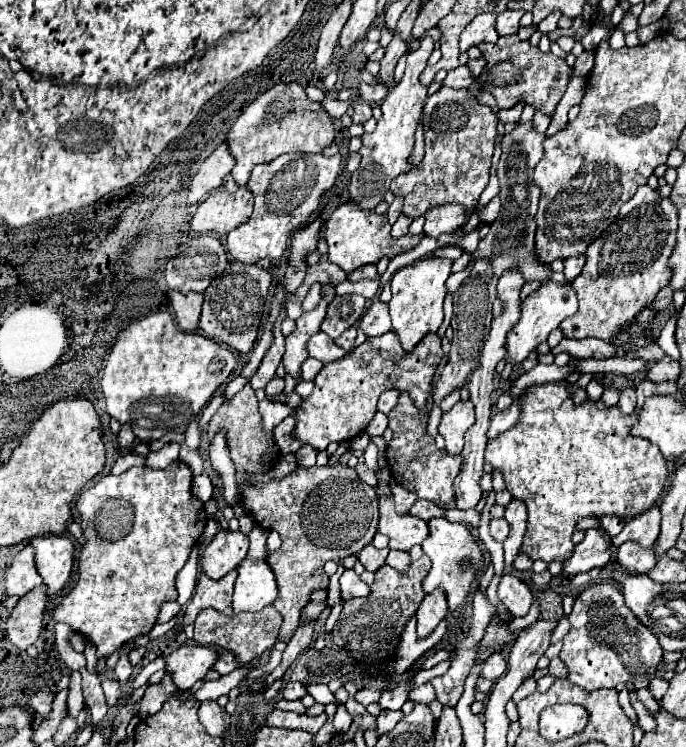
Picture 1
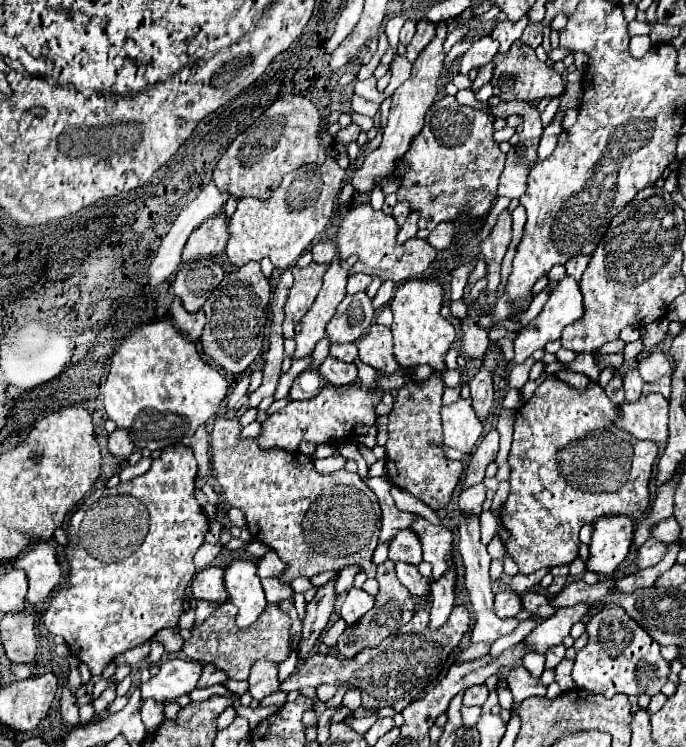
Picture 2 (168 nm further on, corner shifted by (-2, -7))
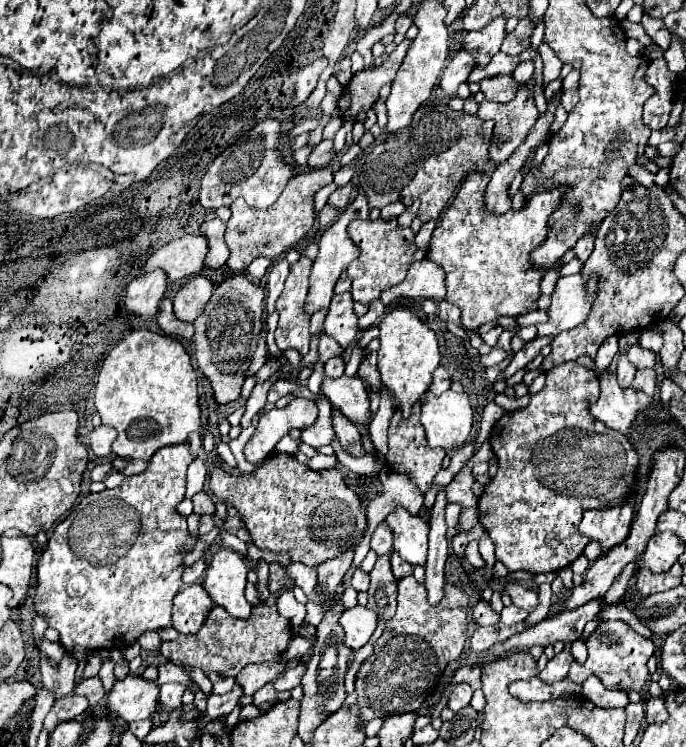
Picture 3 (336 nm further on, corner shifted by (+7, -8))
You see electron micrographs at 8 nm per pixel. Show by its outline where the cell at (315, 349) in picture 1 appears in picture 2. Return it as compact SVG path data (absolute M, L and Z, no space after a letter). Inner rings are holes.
M327 357L321 367L319 367L321 375L331 383L331 385L351 385L357 381L357 371L355 371L355 365L347 365L347 363L341 363L333 357Z

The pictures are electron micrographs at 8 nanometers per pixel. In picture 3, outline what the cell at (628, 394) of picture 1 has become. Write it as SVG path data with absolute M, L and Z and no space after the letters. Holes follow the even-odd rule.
M620 356L620 360L618 360L618 370L616 370L616 380L618 380L618 384L620 384L622 388L628 388L628 386L632 384L632 380L634 380L634 374L636 374L634 364L632 364L626 356Z

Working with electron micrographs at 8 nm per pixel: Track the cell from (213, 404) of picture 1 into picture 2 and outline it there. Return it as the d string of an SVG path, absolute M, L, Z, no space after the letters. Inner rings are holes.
M247 371L245 375L243 375L243 379L239 379L237 383L235 383L235 387L233 387L233 391L231 391L231 395L229 395L229 409L231 407L235 407L235 403L247 393L247 387L249 387L249 377L251 377L251 371Z

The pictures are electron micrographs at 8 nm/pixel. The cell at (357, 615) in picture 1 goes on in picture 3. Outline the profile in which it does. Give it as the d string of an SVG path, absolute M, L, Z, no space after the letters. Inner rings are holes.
M390 554L378 556L374 570L370 572L368 608L378 614L378 620L388 624L396 612L396 578L390 568Z

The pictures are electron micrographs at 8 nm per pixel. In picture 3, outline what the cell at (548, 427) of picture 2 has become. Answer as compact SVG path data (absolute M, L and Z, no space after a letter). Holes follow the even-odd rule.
M566 362L546 372L546 386L530 398L526 408L506 412L492 428L490 442L498 458L498 474L484 486L484 494L478 500L478 514L480 524L488 530L488 536L496 546L498 560L512 572L558 572L572 564L590 542L578 530L584 510L610 508L624 504L624 500L630 498L640 466L640 454L622 432L606 428L592 418L588 406L598 394L600 382L594 370L584 368L578 362Z

